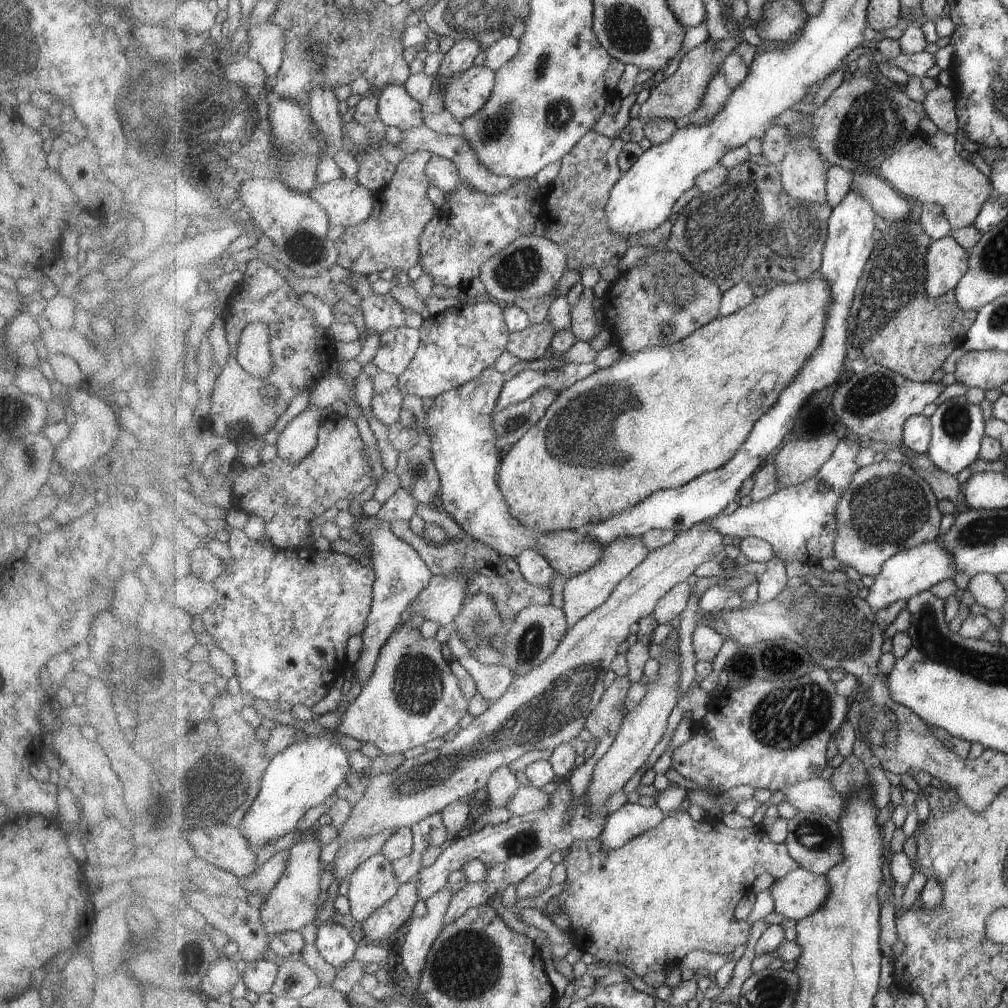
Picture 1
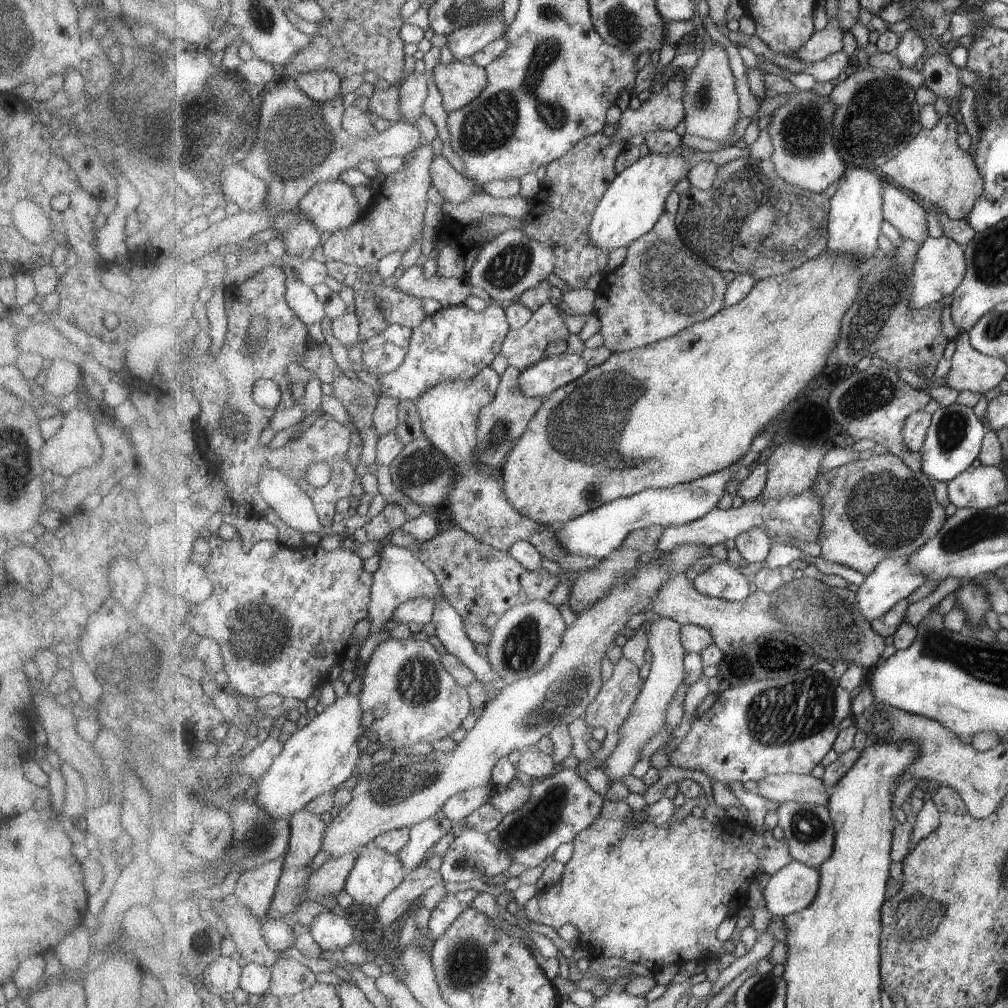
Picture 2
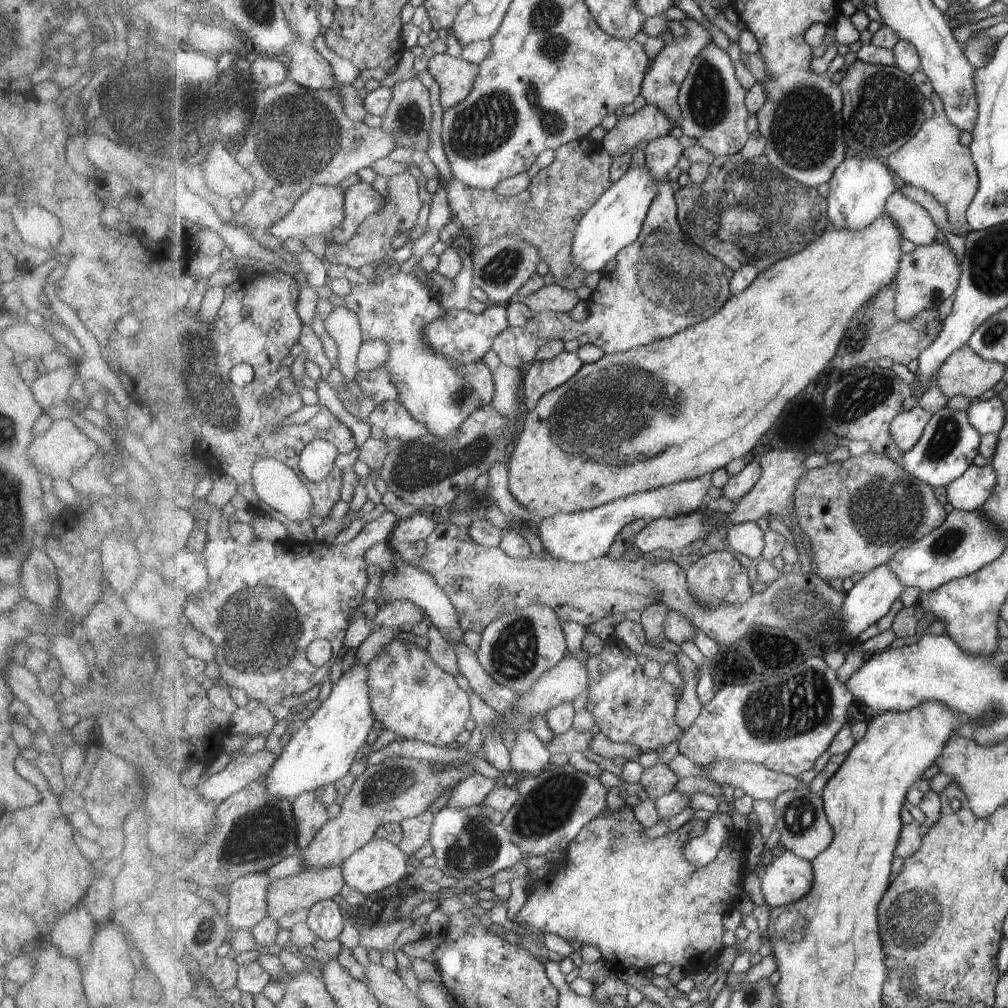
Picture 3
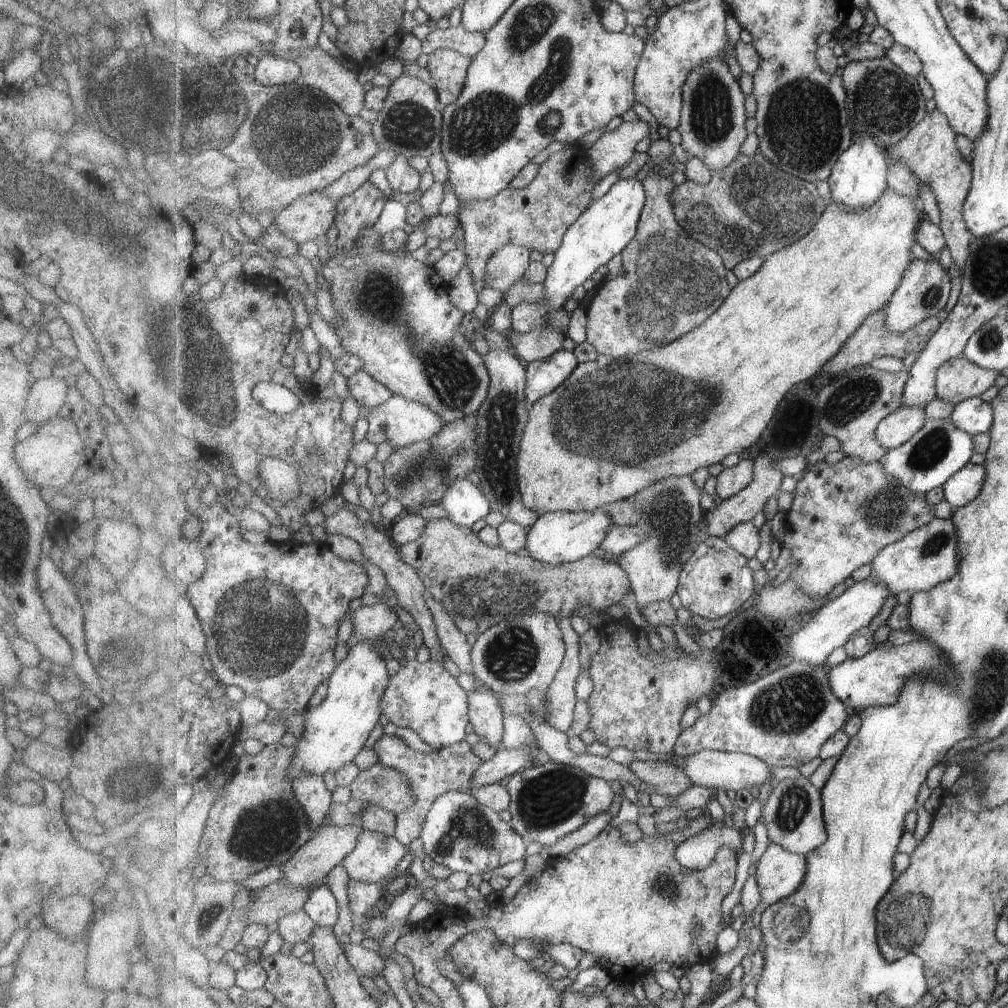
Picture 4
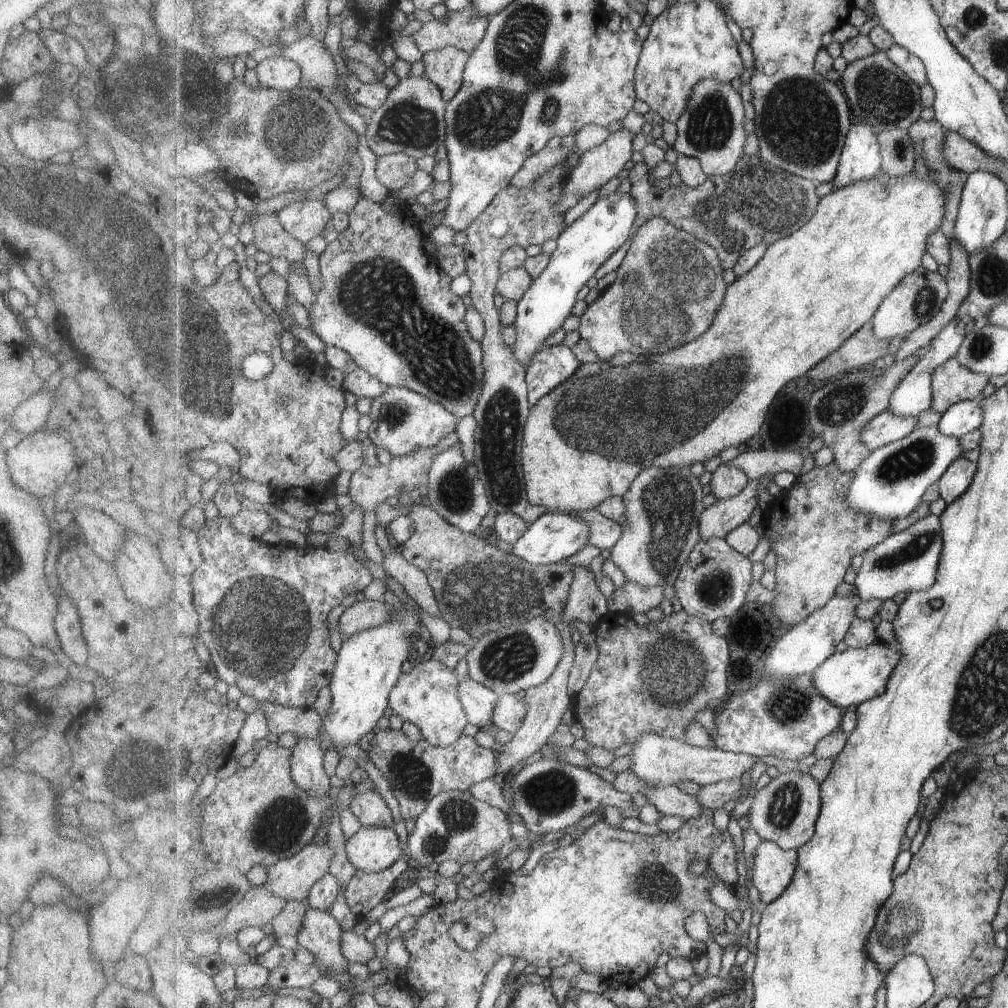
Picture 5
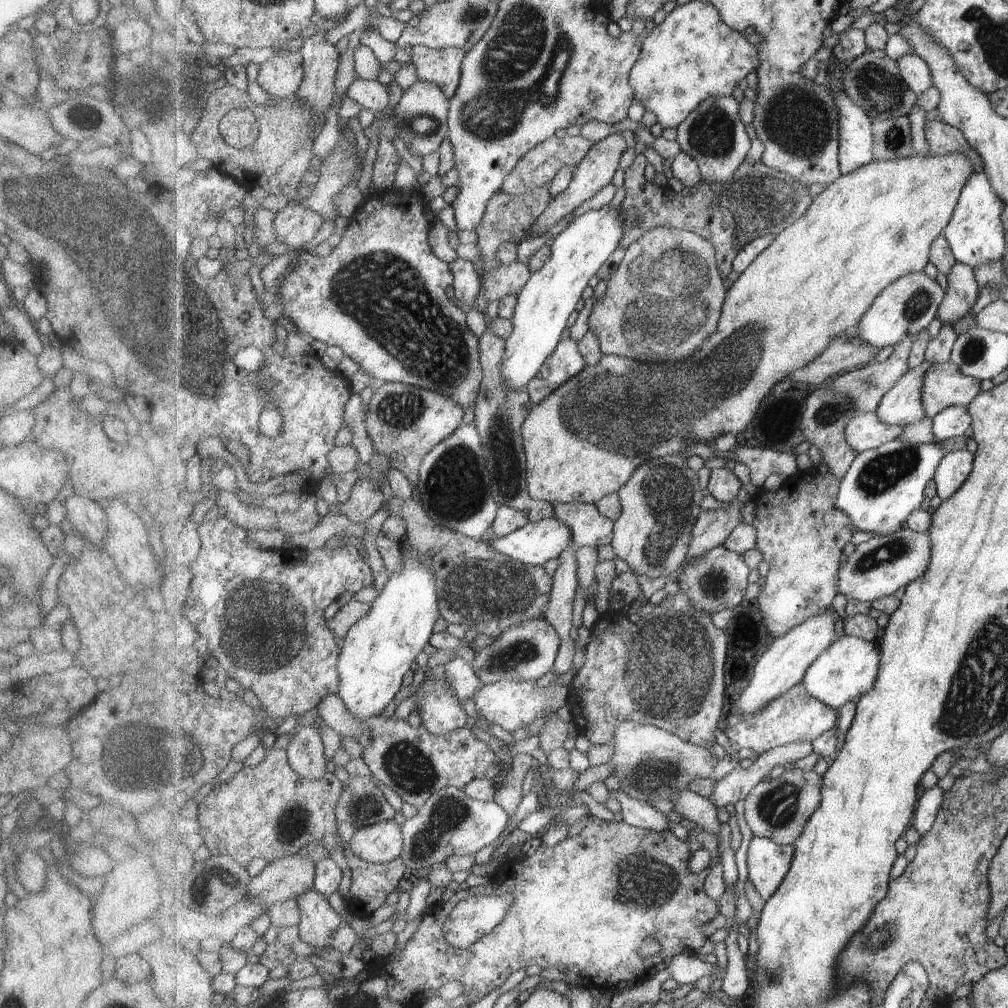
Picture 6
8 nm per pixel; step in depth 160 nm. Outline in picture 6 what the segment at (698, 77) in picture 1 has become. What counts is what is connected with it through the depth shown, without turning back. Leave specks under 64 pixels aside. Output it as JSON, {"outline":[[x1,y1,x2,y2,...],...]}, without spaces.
{"outline":[[620,132,610,134,605,140,593,145,588,155,573,170,573,177,568,187,554,197,552,203,548,204,548,207,545,209,544,214,536,220,536,224,532,227,528,238,547,232,561,218,565,218,567,214,575,212,576,208,579,208,587,199,593,198,608,184,611,184,615,172,619,170,619,160,625,154,625,150,627,150,627,139]]}

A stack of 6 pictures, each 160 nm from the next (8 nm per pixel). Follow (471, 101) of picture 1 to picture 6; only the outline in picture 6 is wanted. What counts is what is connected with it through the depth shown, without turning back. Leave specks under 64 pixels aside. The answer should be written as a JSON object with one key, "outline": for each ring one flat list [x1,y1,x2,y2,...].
{"outline":[[421,45,410,50,418,80,434,82,449,98,455,96,460,86,466,50,459,47,437,50]]}

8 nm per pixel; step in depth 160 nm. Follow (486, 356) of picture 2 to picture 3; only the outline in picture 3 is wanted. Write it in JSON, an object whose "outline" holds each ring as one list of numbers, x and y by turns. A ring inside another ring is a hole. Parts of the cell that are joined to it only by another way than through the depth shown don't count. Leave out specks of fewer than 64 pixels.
{"outline":[[489,304,480,314,467,309,448,310,445,316,434,320,424,330,425,342,440,355,453,359,457,365,471,365,484,360,492,350,495,339,510,327,506,305],[385,368,372,371,359,371,356,379,360,382,364,394,373,398,378,405,388,401,400,401,400,390,394,381,392,372]]}

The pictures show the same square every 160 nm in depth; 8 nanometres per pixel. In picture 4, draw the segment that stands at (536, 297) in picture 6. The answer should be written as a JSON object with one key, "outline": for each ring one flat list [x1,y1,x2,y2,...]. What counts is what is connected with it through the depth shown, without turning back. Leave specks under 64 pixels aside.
{"outline":[[620,178,600,198,594,200,591,206,579,217,579,220,569,227,564,234,564,241,556,250,554,261,548,268,545,279,546,296,537,303,519,303,512,310,512,330,520,333,538,332,546,324,548,316,562,309,565,302,573,296,575,288,579,288,585,280,589,280,601,266,605,266,611,258,629,246,636,238,640,220,648,194,641,179]]}

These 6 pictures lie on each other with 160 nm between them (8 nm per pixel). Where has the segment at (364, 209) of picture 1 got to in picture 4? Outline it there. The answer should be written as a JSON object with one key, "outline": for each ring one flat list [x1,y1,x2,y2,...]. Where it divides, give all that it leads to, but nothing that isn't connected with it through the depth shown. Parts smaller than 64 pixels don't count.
{"outline":[[322,191,303,195,284,210,285,236,298,245,325,236,336,222,338,204]]}

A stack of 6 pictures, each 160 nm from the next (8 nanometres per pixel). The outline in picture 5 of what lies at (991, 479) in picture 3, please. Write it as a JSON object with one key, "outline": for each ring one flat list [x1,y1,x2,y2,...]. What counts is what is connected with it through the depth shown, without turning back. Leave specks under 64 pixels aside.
{"outline":[[962,456,948,468,938,484,941,497,948,505,960,499,969,490,977,469,978,463,973,463]]}

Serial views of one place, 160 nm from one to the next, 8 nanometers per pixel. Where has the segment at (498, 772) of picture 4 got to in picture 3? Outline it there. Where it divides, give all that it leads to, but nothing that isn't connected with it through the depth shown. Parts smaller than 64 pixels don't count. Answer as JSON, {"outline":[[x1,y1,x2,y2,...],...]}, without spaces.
{"outline":[[473,773,463,783,453,788,448,807,452,809,468,809,483,805,487,795,497,788,495,779,487,778,480,773]]}

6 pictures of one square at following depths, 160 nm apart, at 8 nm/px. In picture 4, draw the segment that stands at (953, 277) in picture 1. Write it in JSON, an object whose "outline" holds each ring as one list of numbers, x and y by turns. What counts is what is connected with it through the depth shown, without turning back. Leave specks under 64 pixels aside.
{"outline":[[935,255,932,259,913,259,910,267,904,272,897,288,886,308,886,321,890,331,902,333,910,328,916,327,922,320,929,317,937,317,947,306,949,294,951,294,951,276,947,268,939,262]]}

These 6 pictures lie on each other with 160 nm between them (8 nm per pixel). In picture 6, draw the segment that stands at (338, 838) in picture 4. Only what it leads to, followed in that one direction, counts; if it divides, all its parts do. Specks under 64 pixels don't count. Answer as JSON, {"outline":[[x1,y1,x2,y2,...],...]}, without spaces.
{"outline":[[295,853,268,863,261,874,251,877,247,896,272,906,289,899,297,900,313,889,315,882,316,862,311,857]]}

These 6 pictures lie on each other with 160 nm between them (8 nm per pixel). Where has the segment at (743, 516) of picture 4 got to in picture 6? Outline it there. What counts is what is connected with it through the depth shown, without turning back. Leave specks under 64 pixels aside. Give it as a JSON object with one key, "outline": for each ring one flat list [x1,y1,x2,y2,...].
{"outline":[[737,500,736,504,730,504,727,509,709,509,698,516,693,527,693,538,689,547,688,560,677,573,671,575,671,579,679,576,693,557,702,555,704,552,724,544,731,533,743,523,743,516,741,516,743,506,745,506,745,503]]}

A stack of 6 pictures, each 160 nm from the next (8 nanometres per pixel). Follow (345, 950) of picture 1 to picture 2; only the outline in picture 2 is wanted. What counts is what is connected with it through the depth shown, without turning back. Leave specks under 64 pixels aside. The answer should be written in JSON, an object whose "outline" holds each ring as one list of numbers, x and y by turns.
{"outline":[[330,911,315,916,311,931,317,944,324,951,335,952,355,944,354,941,358,939,358,933,353,931,345,918,340,918]]}

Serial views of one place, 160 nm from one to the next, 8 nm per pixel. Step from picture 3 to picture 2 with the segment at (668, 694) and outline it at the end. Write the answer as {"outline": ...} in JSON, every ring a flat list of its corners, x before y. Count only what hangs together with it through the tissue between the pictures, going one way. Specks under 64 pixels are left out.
{"outline":[[624,656,613,666,612,677,604,682,604,687,601,689,598,698,592,702,584,717,588,726,592,726,593,728,603,727,607,735,602,741,601,748,592,754,594,757,591,757,590,761,581,762,575,768,579,776,585,778,593,768,600,768,598,764,600,762,604,763,609,756,613,754,613,751,617,748,621,740,621,727,631,714,632,706,636,703,637,697,641,694,644,682,643,678,639,676,639,667,627,657]]}

